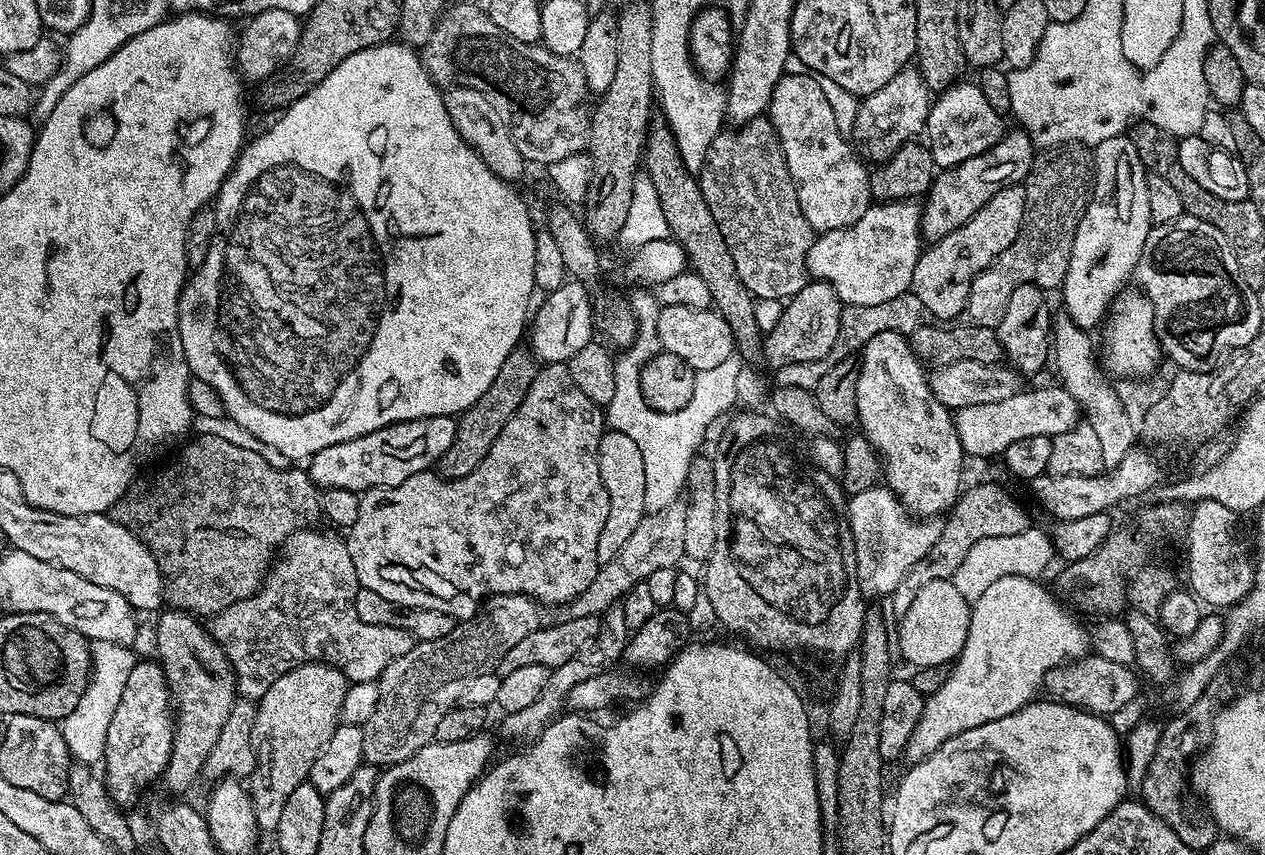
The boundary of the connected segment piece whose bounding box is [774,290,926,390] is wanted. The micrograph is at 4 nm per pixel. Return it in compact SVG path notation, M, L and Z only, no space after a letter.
M909 290L898 294L898 298L890 298L890 302L878 302L878 306L847 305L840 313L840 322L842 325L840 342L832 348L831 356L814 362L798 362L797 364L775 369L774 376L777 380L775 383L782 388L815 390L822 378L822 374L826 374L826 370L830 370L830 366L834 361L847 360L853 354L859 353L864 344L870 342L870 338L874 338L874 334L882 334L883 332L911 334L918 326L925 324L926 313L922 306L922 298L918 298Z

